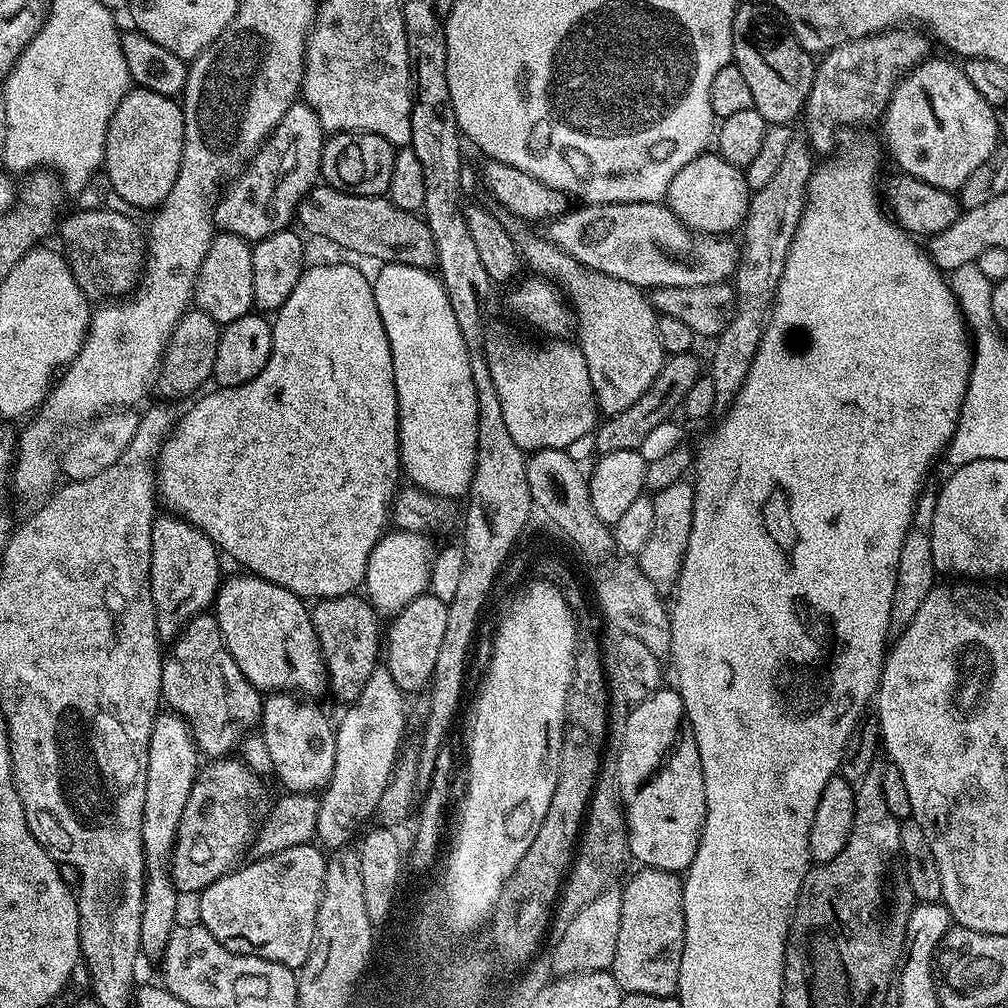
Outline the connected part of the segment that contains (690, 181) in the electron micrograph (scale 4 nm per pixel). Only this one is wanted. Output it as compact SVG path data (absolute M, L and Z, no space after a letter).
M708 150L674 174L668 187L666 203L672 213L694 232L732 234L728 232L735 228L737 231L743 225L749 199L748 183L743 171L726 162L715 151Z

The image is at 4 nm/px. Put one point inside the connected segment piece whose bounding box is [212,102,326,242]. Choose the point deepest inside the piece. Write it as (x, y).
(266, 196)

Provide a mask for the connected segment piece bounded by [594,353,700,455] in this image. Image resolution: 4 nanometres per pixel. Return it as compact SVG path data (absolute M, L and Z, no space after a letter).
M693 353L671 356L665 359L662 370L654 378L654 382L647 388L646 392L628 406L626 410L620 411L614 416L607 417L595 431L596 446L601 455L613 453L615 450L638 450L648 436L678 407L684 403L684 398L694 382L700 377L698 362Z

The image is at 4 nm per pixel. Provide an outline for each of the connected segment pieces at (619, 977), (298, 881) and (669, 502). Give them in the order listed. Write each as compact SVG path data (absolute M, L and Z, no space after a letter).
M641 867L622 888L622 914L618 922L618 950L611 966L621 993L676 996L682 984L680 967L684 949L684 881L675 872Z
M312 842L290 846L290 850L261 860L253 859L252 864L226 873L199 893L199 923L210 930L226 950L299 970L314 942L315 914L322 896L325 861L325 853Z
M687 479L674 482L674 486L666 486L666 490L652 496L654 502L654 527L650 530L650 538L646 546L642 546L638 557L638 571L657 589L671 589L680 579L682 562L686 558L686 546L690 538L690 526L696 520L696 503L694 487Z

